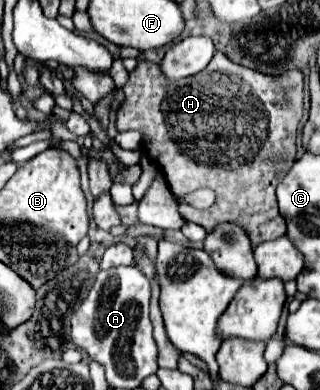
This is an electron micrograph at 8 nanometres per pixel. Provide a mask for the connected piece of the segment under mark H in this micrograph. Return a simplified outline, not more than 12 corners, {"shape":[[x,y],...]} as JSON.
{"shape":[[216,53],[170,81],[140,61],[118,131],[206,233],[252,247],[286,223],[276,187],[296,161],[300,69],[272,75]]}

